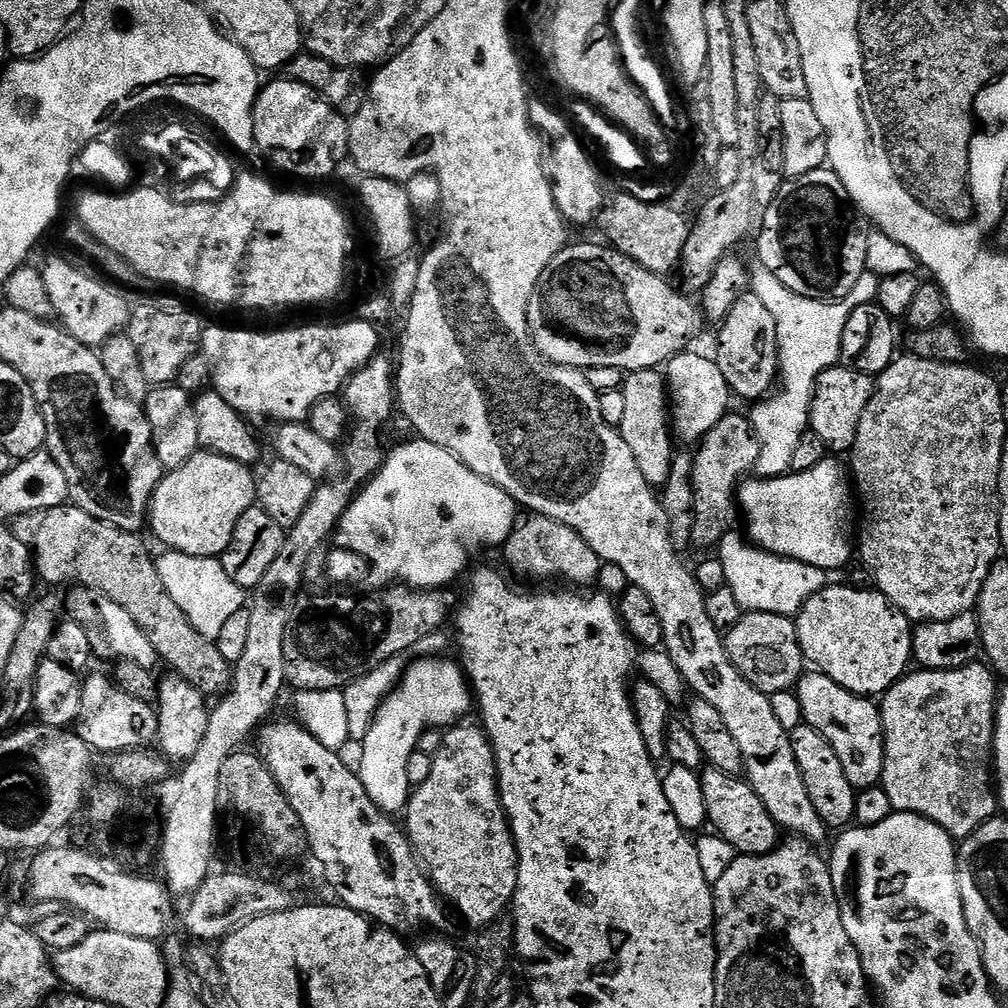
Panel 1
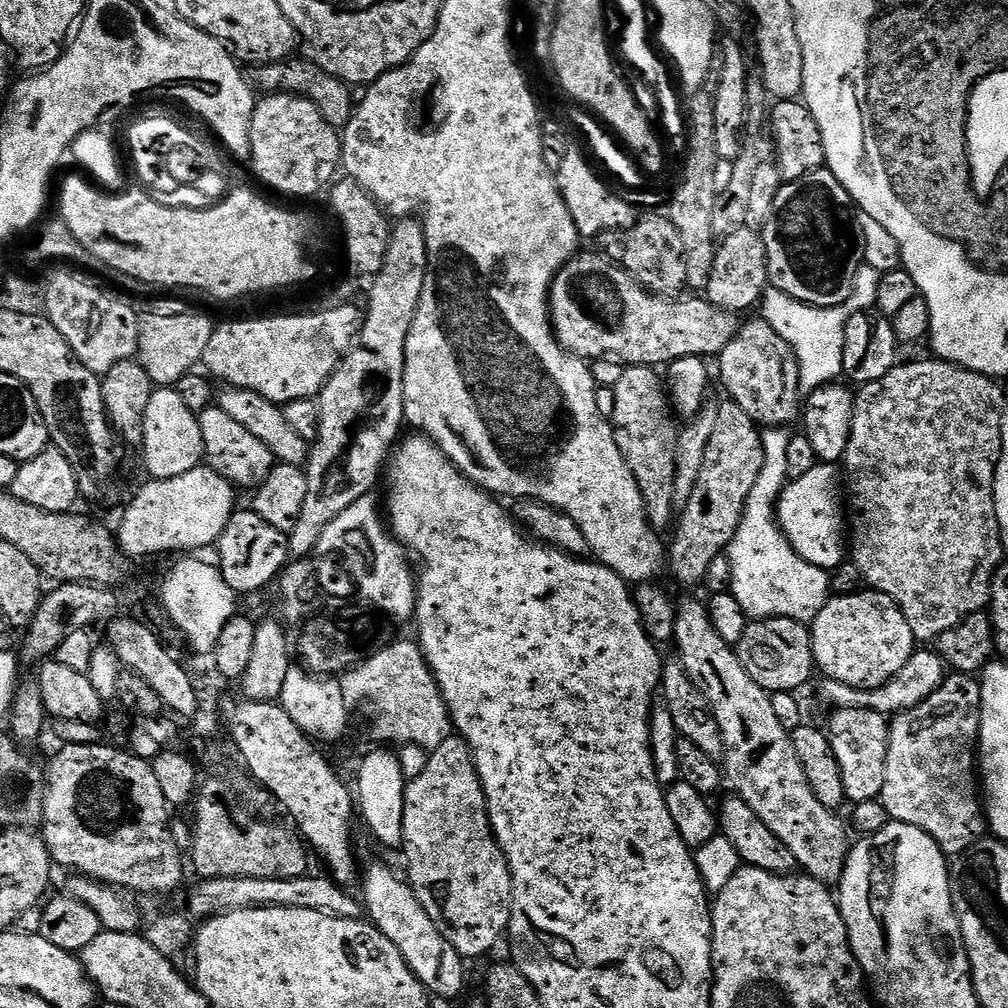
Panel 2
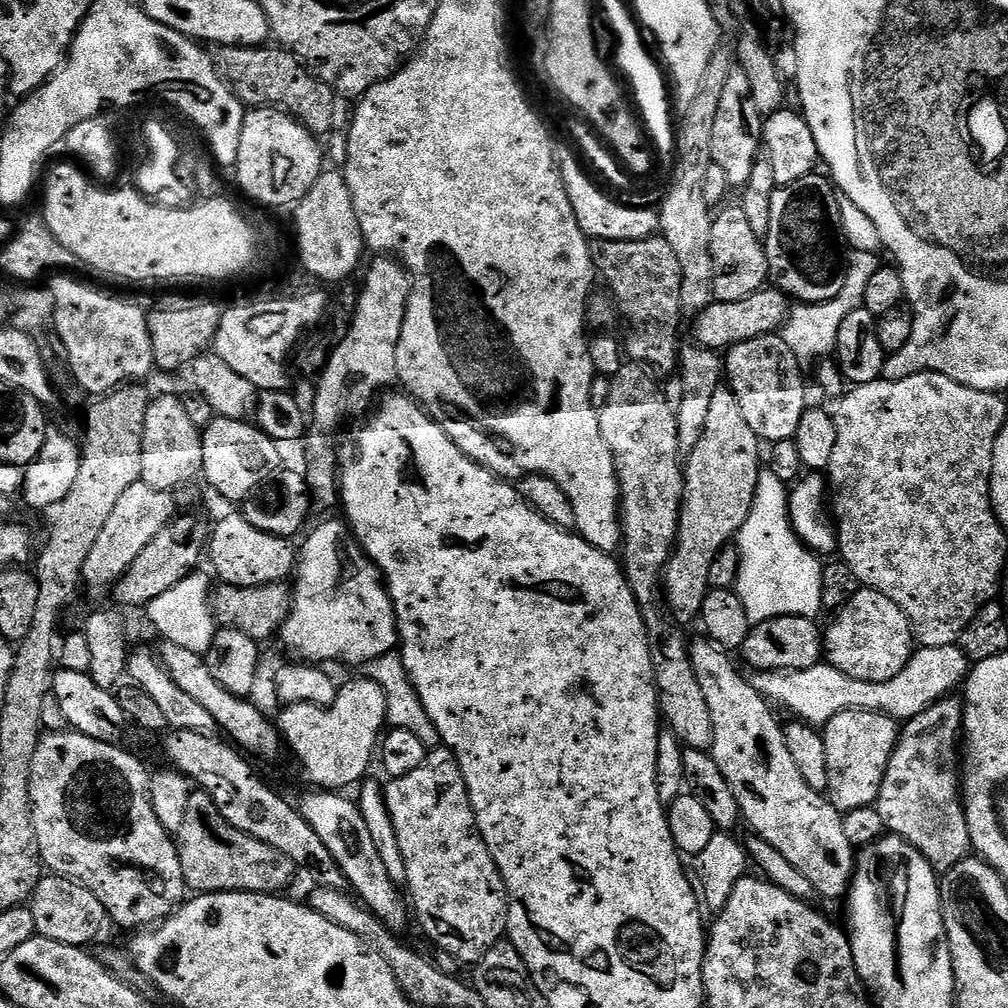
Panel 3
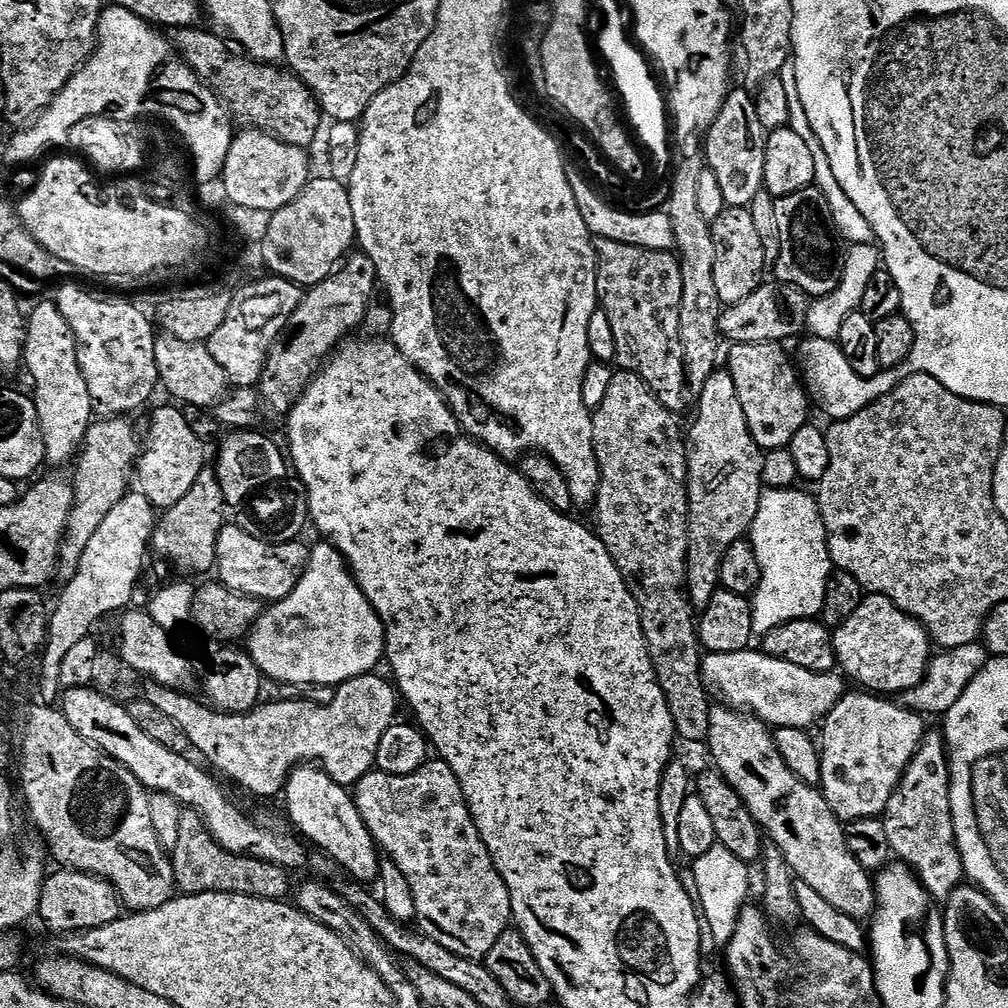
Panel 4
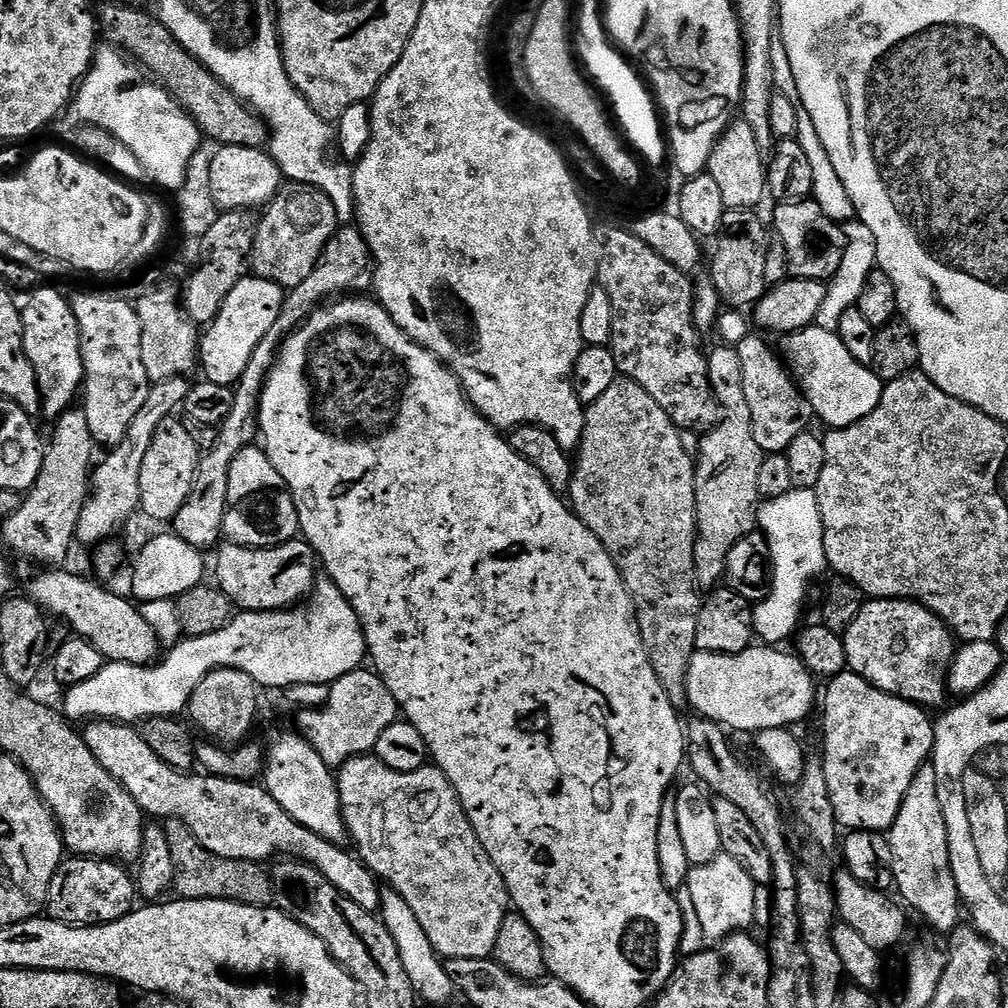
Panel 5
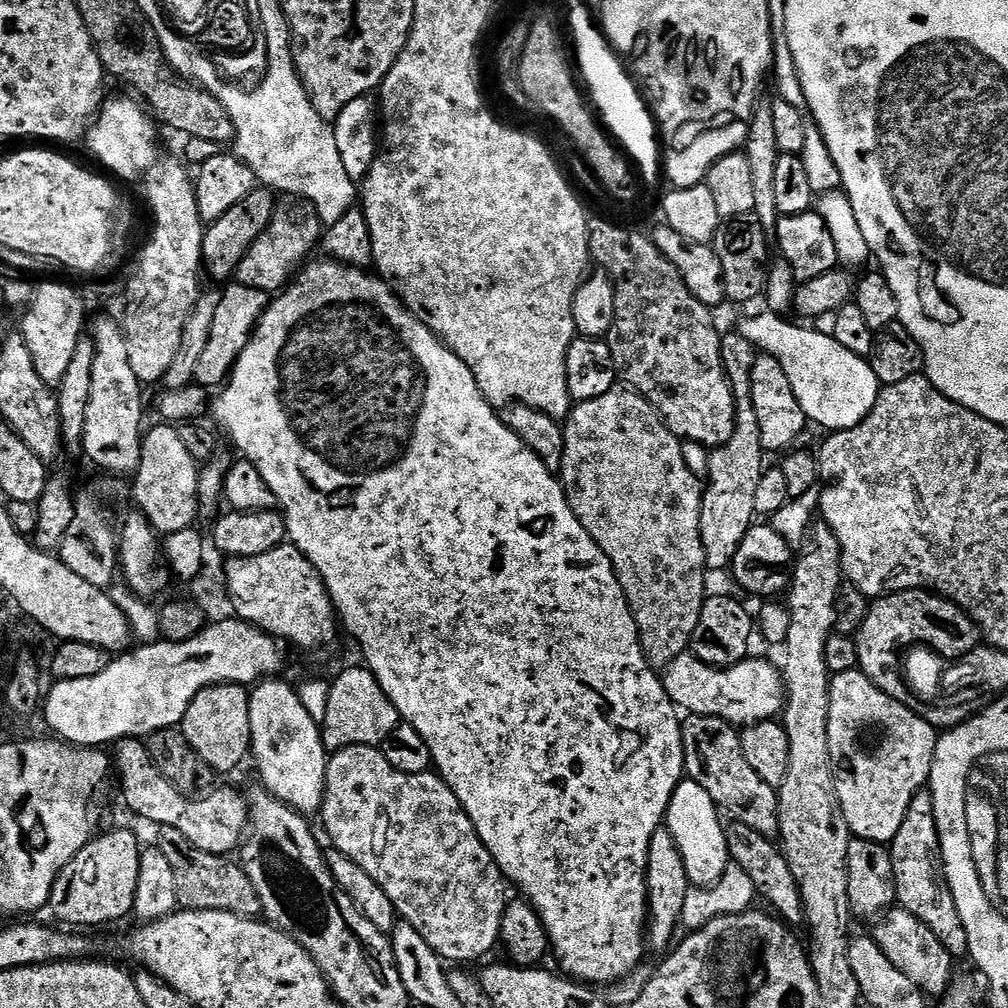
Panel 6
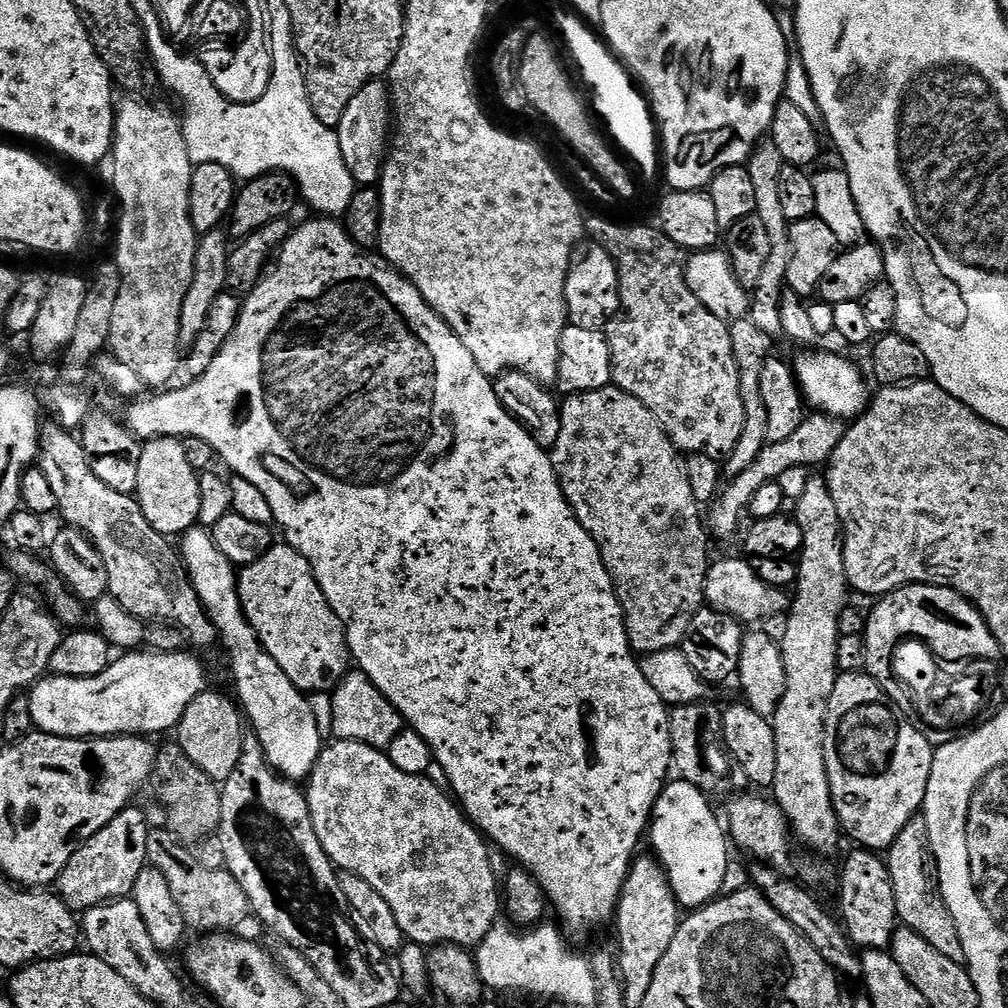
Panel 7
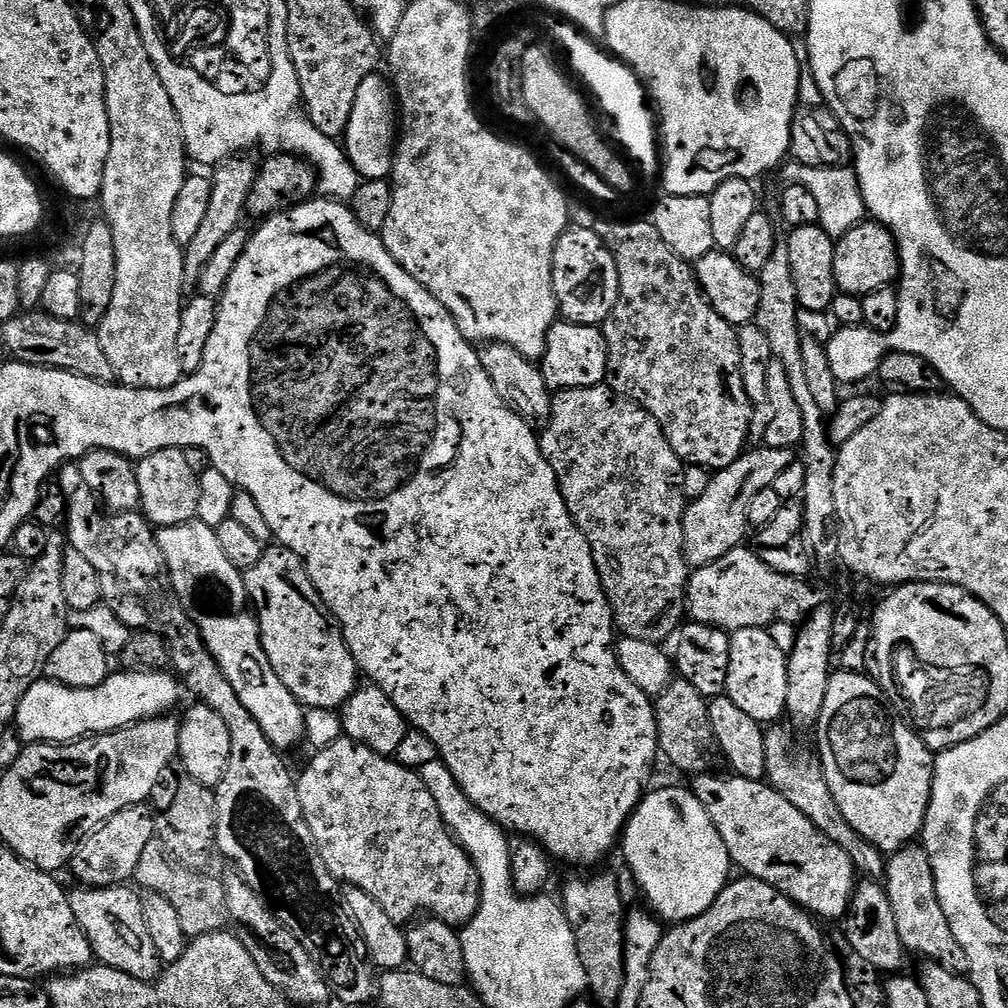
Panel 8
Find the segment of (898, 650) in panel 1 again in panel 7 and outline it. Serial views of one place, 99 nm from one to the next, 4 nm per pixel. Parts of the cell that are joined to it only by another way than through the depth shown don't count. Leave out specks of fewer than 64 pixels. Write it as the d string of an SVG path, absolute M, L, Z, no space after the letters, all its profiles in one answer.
M907 584L875 601L872 617L867 620L863 634L867 675L890 697L896 695L894 686L898 681L893 677L888 656L892 656L895 643L911 639L913 635L924 636L936 651L936 656L948 656L948 660L955 664L973 662L972 660L998 660L1001 657L998 640L994 638L982 614L962 594L933 584Z

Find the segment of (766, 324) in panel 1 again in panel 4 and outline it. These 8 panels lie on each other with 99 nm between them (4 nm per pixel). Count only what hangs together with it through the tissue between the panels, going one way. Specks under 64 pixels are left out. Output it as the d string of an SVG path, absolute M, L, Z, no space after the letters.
M732 344L729 349L729 352L728 349L726 352L726 371L734 378L734 386L738 389L738 402L742 402L742 410L746 413L746 422L750 426L754 442L758 442L758 446L765 450L787 448L794 434L798 434L798 430L802 430L802 426L810 420L810 397L793 357L791 360L780 344Z

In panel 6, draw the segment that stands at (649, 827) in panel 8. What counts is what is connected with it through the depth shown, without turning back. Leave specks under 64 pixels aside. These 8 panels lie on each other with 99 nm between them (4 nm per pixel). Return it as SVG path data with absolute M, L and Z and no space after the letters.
M687 778L681 780L668 803L666 827L681 852L689 885L709 889L719 882L729 866L726 828L723 823L720 825L720 819L721 813L710 794L706 794L706 790L698 786L698 782Z

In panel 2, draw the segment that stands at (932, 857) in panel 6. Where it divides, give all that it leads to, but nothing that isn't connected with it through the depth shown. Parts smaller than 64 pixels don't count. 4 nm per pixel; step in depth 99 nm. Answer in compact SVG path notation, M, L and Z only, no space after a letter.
M952 674L918 706L897 712L888 726L886 774L879 794L889 821L918 826L938 842L945 857L960 856L974 842L985 839L986 817L978 787L978 741L980 739L980 682L968 674Z

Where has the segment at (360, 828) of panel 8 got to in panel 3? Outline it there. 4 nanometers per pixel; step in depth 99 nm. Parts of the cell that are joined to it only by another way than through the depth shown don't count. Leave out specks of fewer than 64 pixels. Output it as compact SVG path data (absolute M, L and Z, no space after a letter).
M443 746L429 751L428 757L424 759L422 766L418 766L418 770L410 770L410 774L399 777L395 782L392 782L389 788L385 787L383 793L384 800L388 804L388 813L394 822L394 834L398 834L398 846L402 846L402 858L406 858L406 892L410 897L411 907L414 909L415 923L416 920L420 923L421 930L437 944L435 947L439 951L448 952L461 965L475 966L505 935L508 926L508 891L486 842L480 836L480 831L476 825L476 812L473 810L468 797L466 782L462 778L462 770L456 761L456 755L453 754L452 749Z

